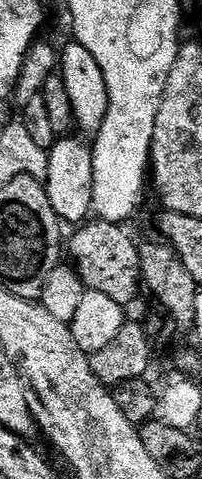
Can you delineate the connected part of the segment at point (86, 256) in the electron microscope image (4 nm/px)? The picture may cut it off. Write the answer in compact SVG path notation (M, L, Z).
M89 220L84 223L73 234L73 239L68 239L67 254L71 259L71 265L76 270L77 275L83 280L86 290L103 292L103 296L111 296L120 306L129 308L137 298L137 293L143 290L143 275L141 272L141 260L137 251L138 243L133 242L131 235L125 231L124 225L115 222L102 222L100 220Z

